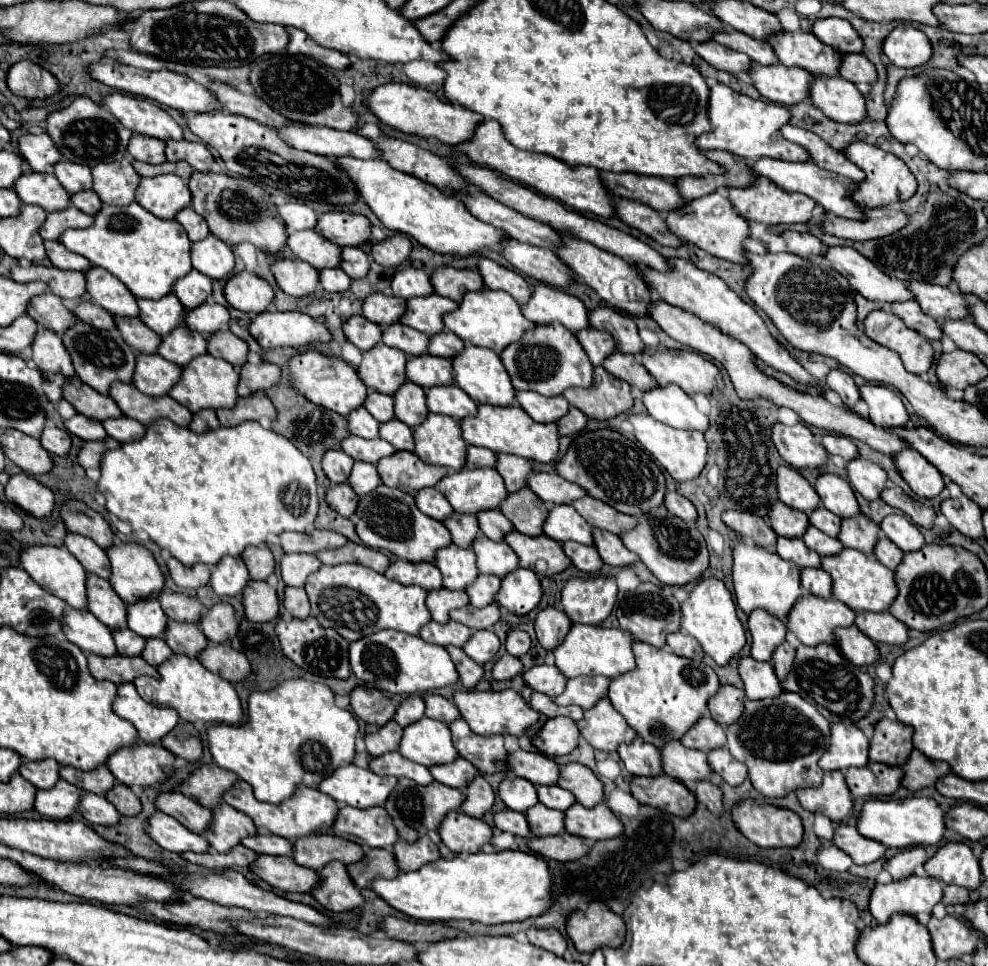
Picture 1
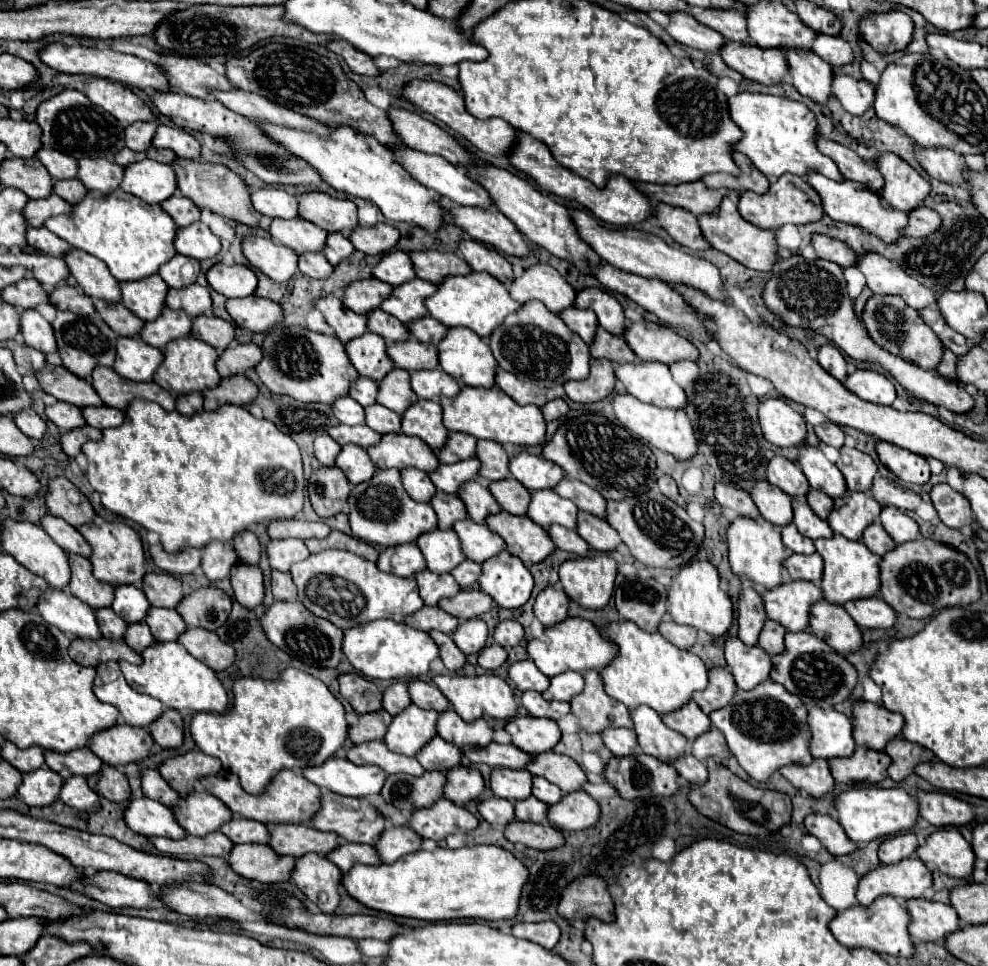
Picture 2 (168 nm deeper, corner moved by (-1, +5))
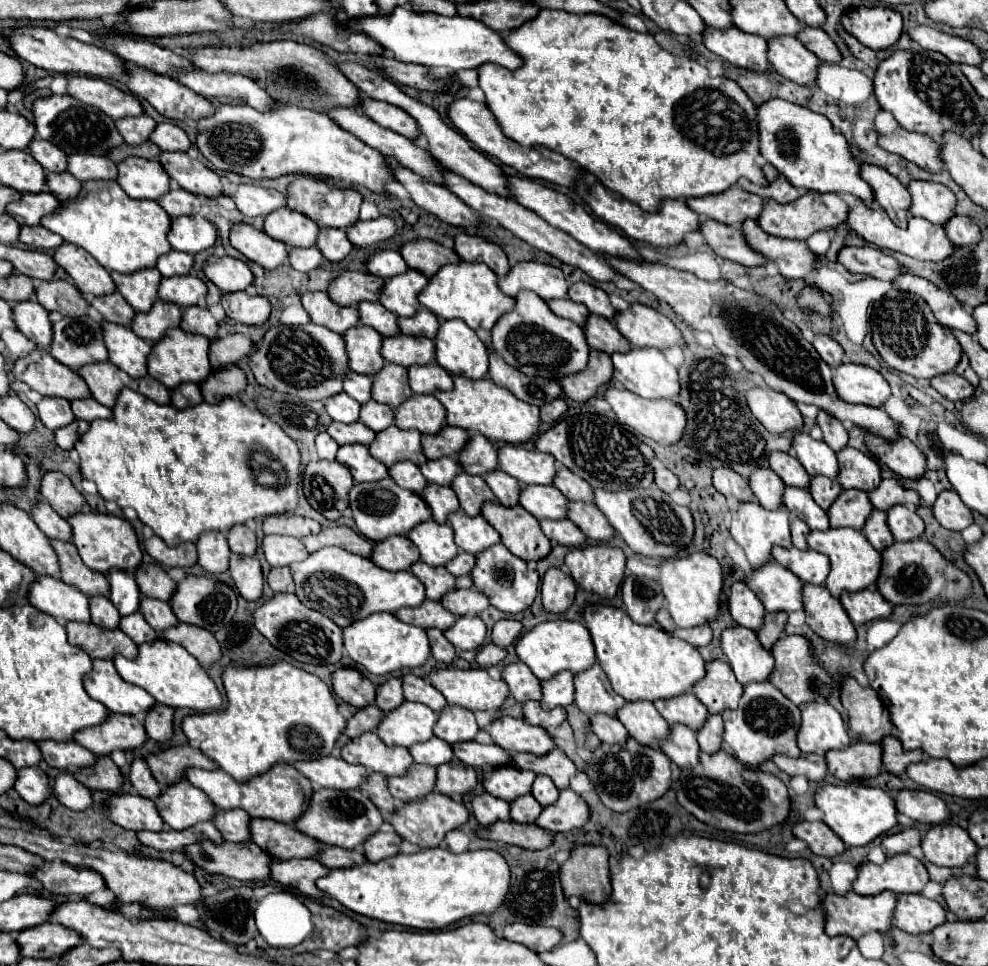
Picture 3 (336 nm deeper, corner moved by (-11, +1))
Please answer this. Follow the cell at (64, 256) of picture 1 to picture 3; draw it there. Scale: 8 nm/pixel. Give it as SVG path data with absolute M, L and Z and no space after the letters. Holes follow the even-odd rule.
M23 225L19 231L19 241L23 245L35 247L35 249L57 249L63 243L63 239L57 233L45 229L41 225L35 225L35 227Z

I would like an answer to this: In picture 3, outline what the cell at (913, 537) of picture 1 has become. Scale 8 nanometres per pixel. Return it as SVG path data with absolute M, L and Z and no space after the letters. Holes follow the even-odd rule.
M893 505L887 511L887 525L891 521L891 533L895 541L913 541L919 539L925 531L921 517L915 511L909 511L905 505Z

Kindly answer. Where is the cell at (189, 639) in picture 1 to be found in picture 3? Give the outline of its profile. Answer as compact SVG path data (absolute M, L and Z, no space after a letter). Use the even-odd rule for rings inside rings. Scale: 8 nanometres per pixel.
M141 597L139 611L143 613L145 621L147 621L157 633L161 633L161 631L167 629L167 627L177 625L177 617L171 613L169 603L165 603L165 601L149 599L149 597Z

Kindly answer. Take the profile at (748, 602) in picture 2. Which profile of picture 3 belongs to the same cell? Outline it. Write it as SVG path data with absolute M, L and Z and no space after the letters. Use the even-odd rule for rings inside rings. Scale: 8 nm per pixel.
M745 583L731 585L727 595L727 609L731 617L747 629L755 631L763 623L763 603L751 589L747 589Z

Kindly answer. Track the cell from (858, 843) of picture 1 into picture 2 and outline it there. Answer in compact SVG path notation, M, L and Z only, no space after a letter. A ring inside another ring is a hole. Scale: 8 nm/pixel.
M807 815L805 817L805 829L815 835L831 855L835 857L841 857L841 855L849 855L853 851L859 849L857 843L853 843L841 823L829 815Z

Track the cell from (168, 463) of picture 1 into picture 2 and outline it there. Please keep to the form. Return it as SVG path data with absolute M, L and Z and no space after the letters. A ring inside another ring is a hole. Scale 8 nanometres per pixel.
M135 399L131 401L129 409L127 409L127 417L125 417L125 425L117 427L117 429L105 429L103 431L103 439L97 441L89 441L83 447L83 453L89 459L89 469L87 469L87 479L91 483L91 487L95 491L99 491L101 495L101 503L113 511L119 513L121 517L127 517L139 525L143 525L147 531L153 531L159 535L161 545L165 551L169 553L177 553L181 549L187 547L195 547L195 549L203 549L207 547L211 541L227 541L233 543L235 535L241 531L247 531L251 525L263 523L263 521L281 521L281 519L295 519L295 515L303 509L303 501L305 501L305 487L307 487L307 479L303 475L303 459L301 459L301 449L299 445L285 435L283 431L279 431L271 421L267 419L255 419L245 407L221 407L213 413L209 411L201 411L197 413L197 417L185 417L177 411L165 411L163 407L159 407L157 403L149 403L149 401L141 401Z

